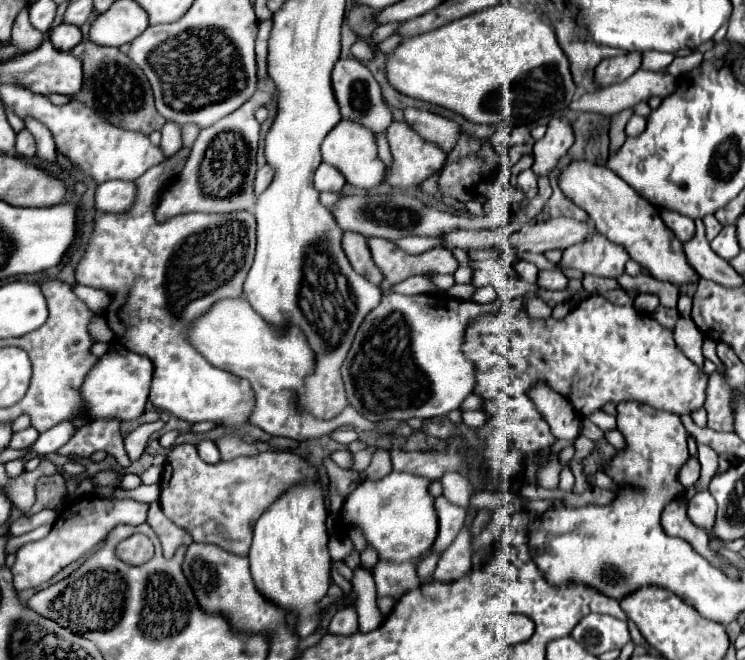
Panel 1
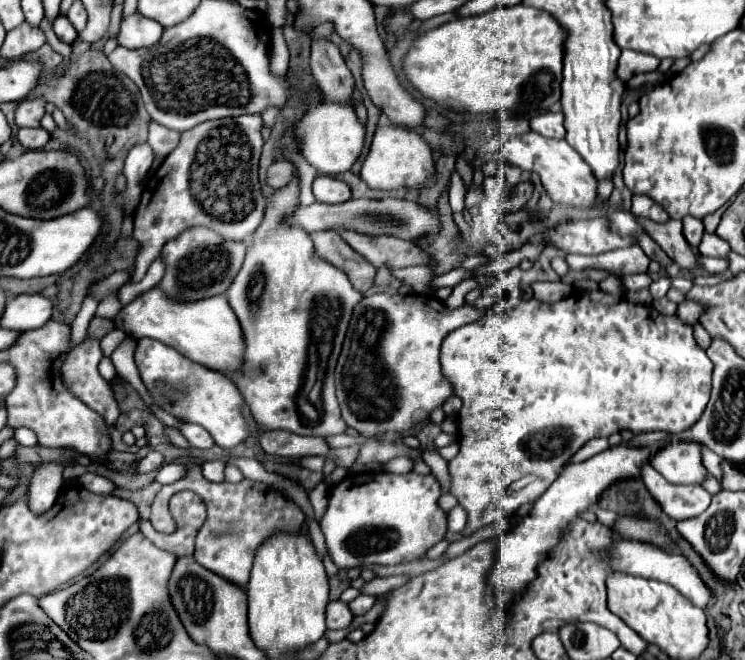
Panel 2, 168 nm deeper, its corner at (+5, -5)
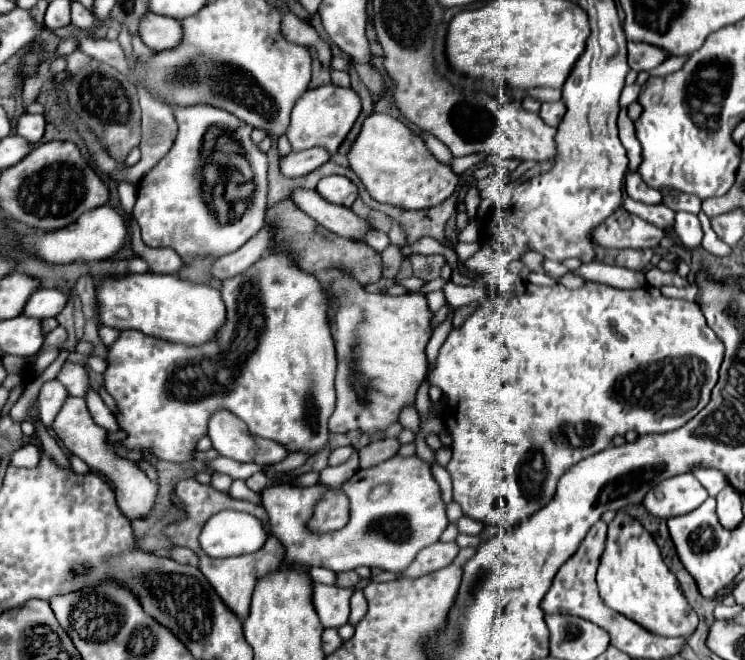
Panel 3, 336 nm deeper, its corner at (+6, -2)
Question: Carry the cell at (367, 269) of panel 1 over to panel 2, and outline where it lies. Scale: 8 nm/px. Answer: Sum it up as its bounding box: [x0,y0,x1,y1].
[311,231,375,293]

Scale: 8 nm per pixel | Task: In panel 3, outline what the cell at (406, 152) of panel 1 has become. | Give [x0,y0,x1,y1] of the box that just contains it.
[348,112,458,210]

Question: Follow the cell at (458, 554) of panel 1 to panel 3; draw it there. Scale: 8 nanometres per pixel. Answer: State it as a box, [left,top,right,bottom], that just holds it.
[400,408,420,434]

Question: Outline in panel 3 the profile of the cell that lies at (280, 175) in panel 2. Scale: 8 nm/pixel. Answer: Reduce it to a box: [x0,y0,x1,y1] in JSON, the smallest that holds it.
[280,148,330,178]

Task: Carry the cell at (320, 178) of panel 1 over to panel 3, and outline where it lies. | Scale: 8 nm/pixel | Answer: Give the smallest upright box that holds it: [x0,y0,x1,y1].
[316,176,358,206]

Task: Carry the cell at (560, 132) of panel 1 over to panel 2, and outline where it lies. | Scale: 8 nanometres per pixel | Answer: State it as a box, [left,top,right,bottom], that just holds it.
[529,113,565,139]

